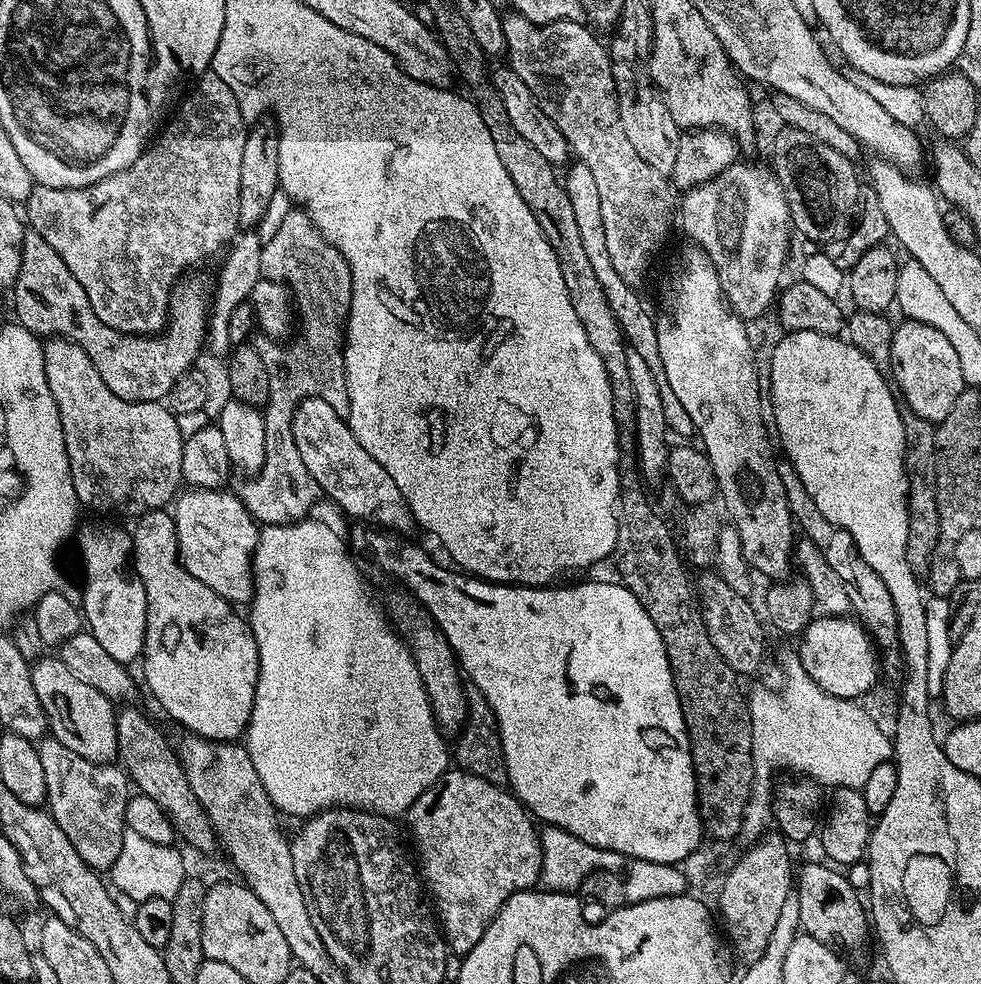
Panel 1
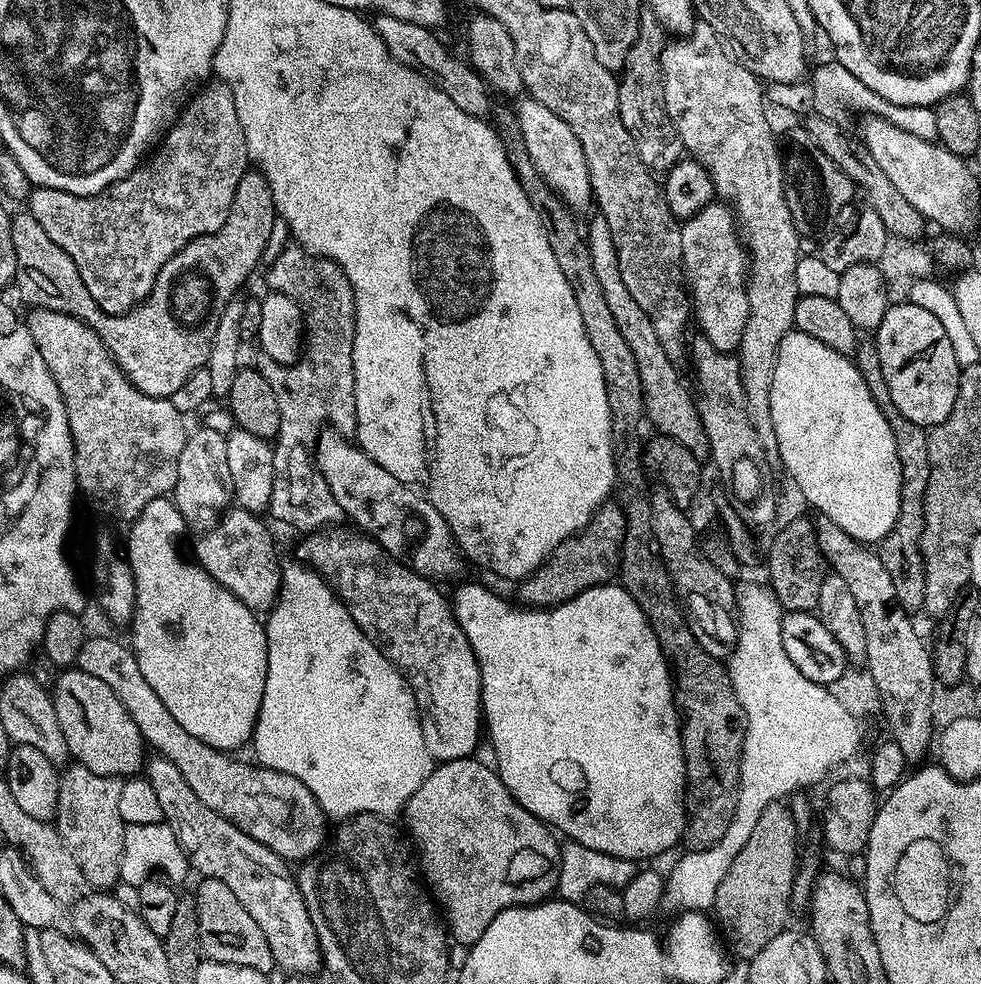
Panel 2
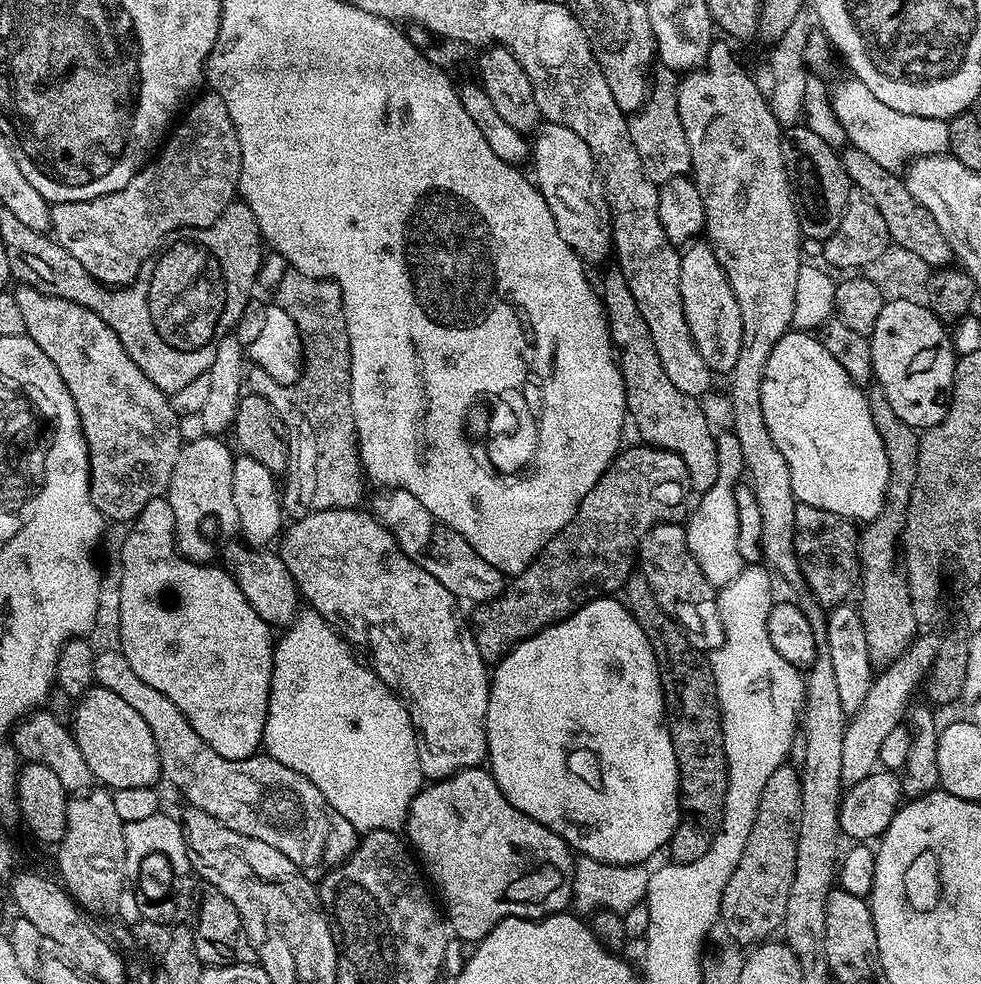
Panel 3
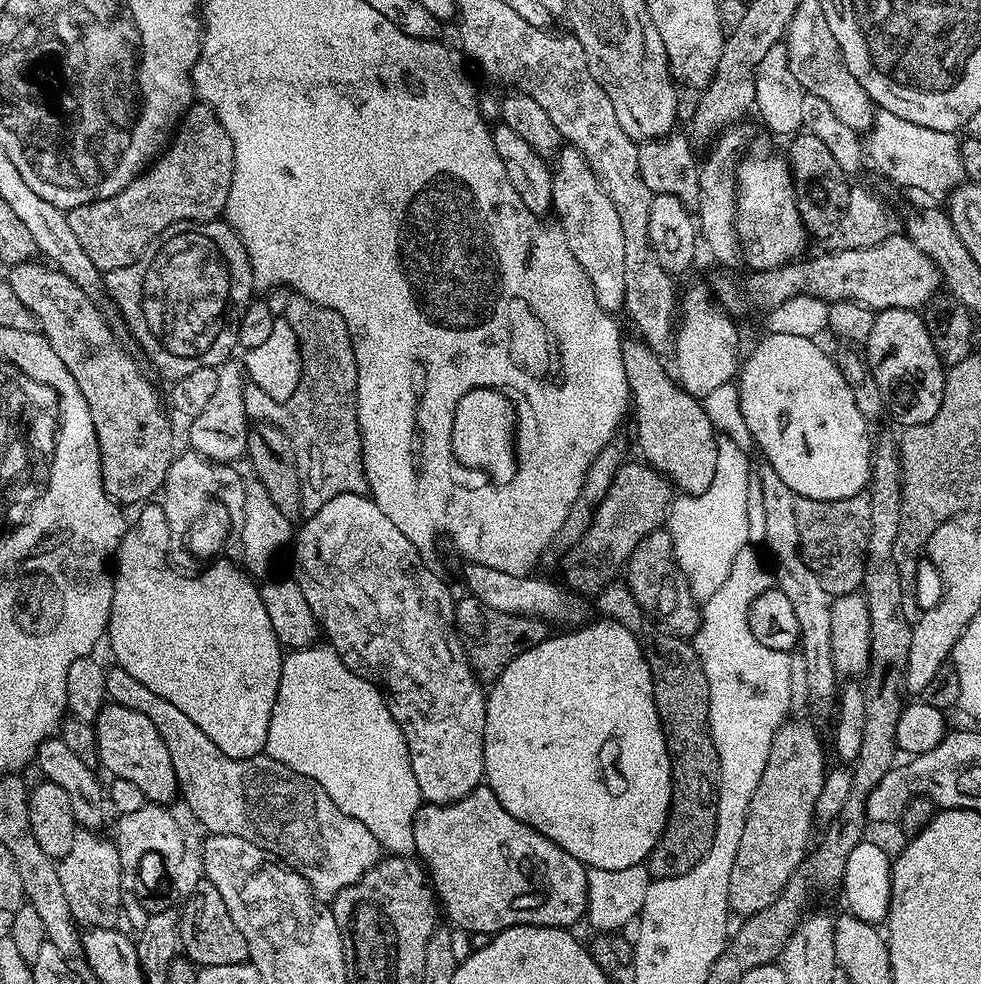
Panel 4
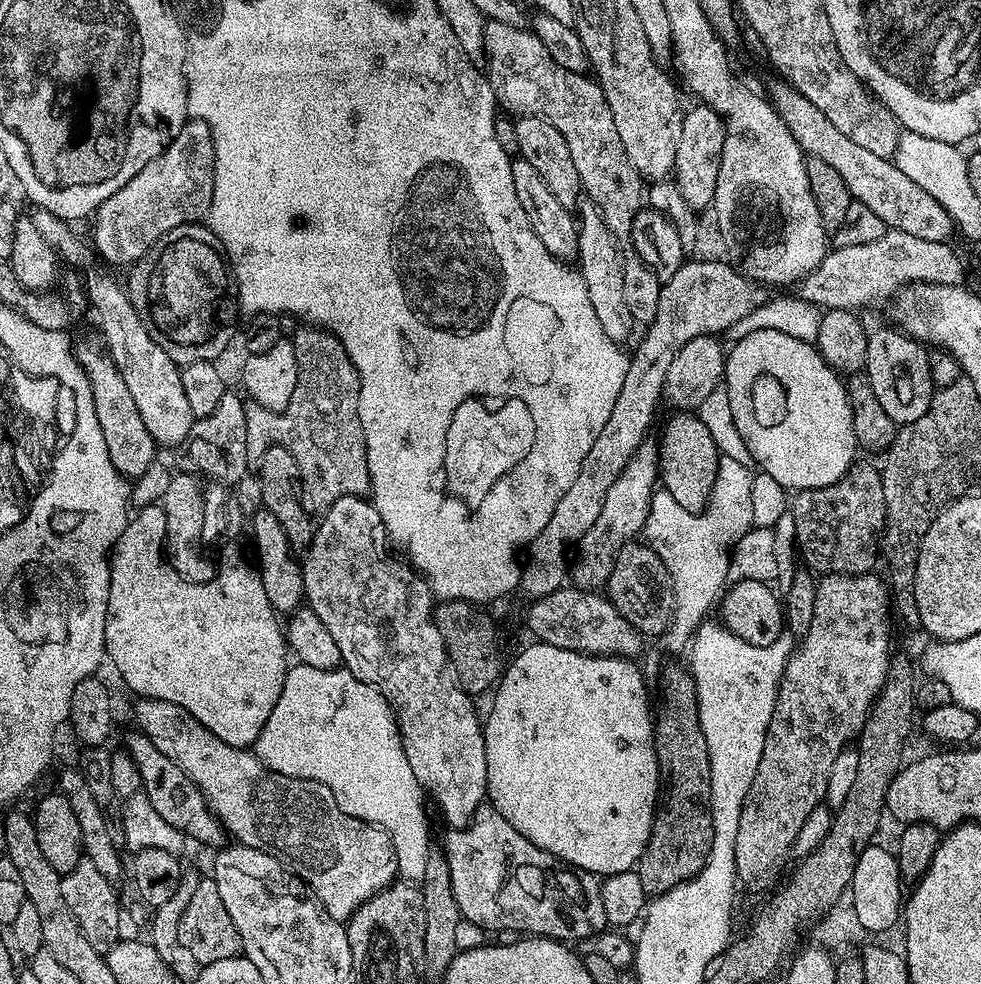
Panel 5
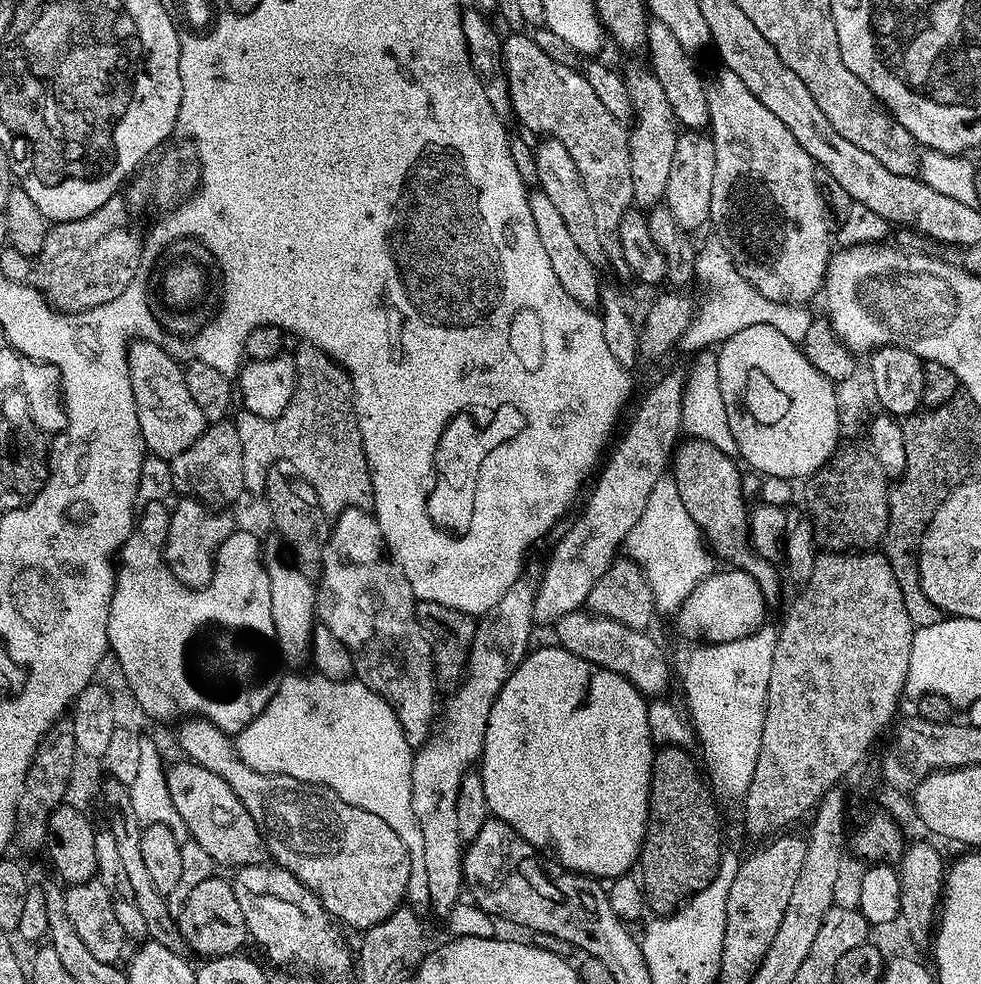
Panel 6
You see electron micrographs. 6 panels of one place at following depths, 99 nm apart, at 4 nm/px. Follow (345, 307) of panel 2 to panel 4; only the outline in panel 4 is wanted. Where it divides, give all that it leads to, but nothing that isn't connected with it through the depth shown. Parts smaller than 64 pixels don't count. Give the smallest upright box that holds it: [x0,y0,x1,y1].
[244,294,368,506]

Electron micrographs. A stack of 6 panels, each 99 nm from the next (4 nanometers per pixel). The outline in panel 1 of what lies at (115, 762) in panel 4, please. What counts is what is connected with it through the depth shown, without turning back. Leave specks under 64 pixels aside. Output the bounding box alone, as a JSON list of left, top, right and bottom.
[32,654,117,764]

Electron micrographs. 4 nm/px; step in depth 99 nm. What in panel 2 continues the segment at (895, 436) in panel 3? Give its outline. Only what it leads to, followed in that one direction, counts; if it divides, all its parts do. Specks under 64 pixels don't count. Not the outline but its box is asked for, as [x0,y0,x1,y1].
[854,339,930,614]

